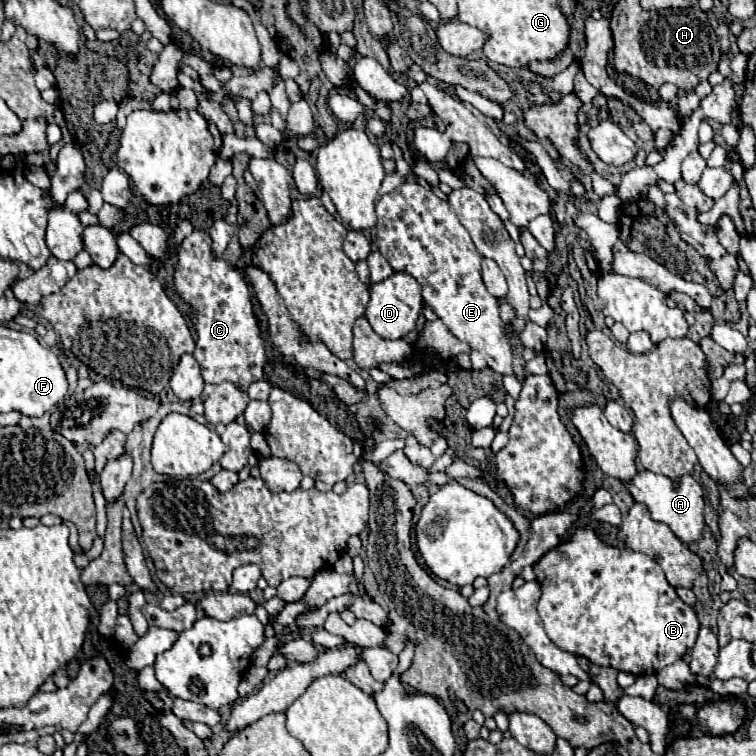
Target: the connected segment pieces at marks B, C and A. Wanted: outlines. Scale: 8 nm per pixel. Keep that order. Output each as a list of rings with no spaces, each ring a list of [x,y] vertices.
[[[605,505],[595,509],[589,517],[589,525],[577,529],[569,541],[553,547],[541,561],[533,563],[537,583],[541,585],[541,597],[537,601],[539,617],[543,619],[545,633],[563,651],[587,657],[595,665],[613,667],[617,671],[645,675],[657,673],[663,667],[679,661],[693,645],[699,633],[699,619],[695,611],[683,603],[675,589],[667,583],[663,569],[649,555],[637,555],[633,551],[621,551],[607,547],[599,541],[595,527],[599,521],[621,523],[621,511],[617,505]]]
[[[193,231],[189,237],[185,237],[177,249],[177,265],[175,265],[175,291],[181,299],[185,299],[189,305],[197,309],[197,341],[193,357],[201,365],[201,375],[205,383],[219,385],[223,381],[229,381],[237,385],[239,389],[247,389],[251,383],[263,379],[263,365],[265,365],[265,347],[261,339],[261,331],[257,325],[257,317],[253,313],[251,303],[251,289],[241,275],[239,269],[227,265],[223,259],[211,259],[211,237],[205,231]]]
[[[639,471],[629,483],[625,483],[625,487],[629,489],[629,493],[633,495],[633,499],[637,503],[647,505],[647,509],[655,521],[669,525],[669,529],[685,545],[691,545],[691,543],[697,543],[703,539],[703,527],[705,527],[703,489],[691,475],[683,475],[681,479],[677,479],[673,483],[673,479],[669,479],[665,475],[657,475],[653,471]]]

